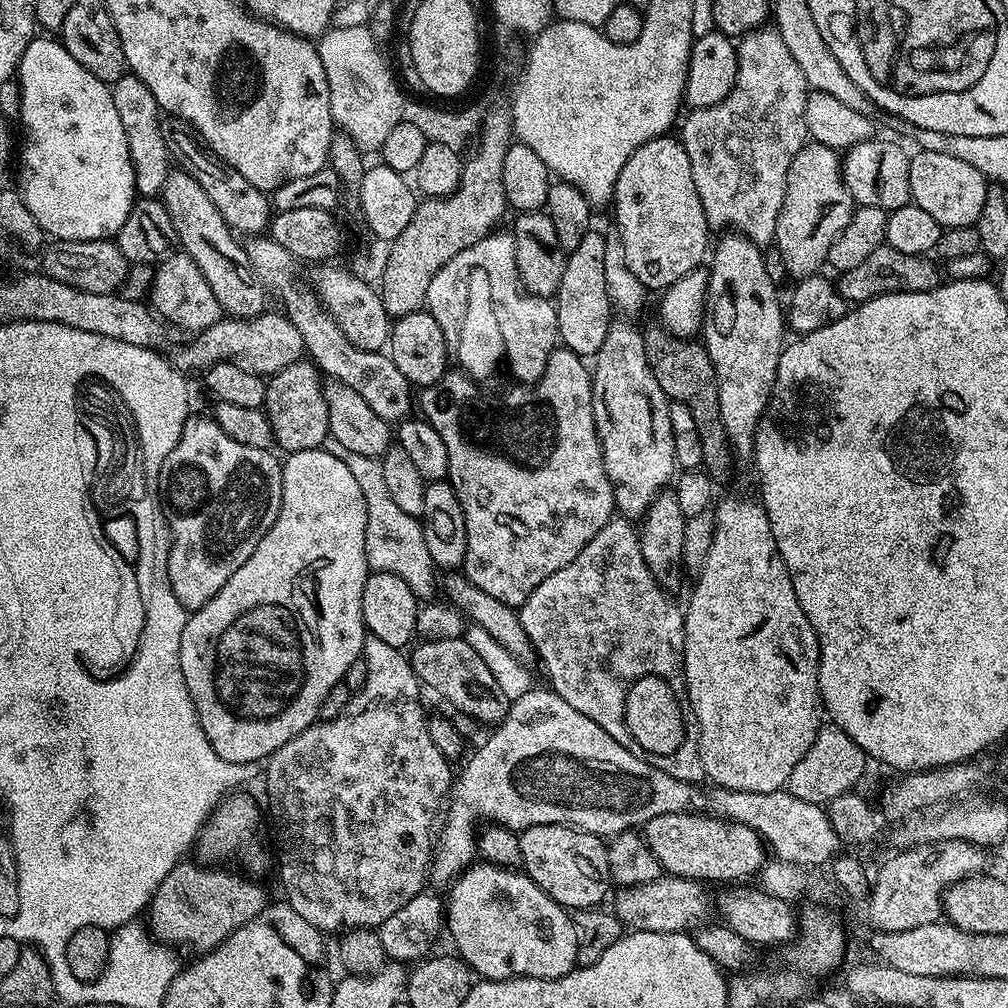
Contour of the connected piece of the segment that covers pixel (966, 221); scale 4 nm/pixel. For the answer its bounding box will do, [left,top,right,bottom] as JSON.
[908,151,990,229]

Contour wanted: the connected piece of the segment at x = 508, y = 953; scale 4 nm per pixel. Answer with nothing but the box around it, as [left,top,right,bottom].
[446,862,578,980]

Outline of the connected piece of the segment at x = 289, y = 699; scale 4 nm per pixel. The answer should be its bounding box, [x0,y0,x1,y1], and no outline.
[180,447,370,764]

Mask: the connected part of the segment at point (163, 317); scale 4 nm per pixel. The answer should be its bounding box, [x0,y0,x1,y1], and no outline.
[150,250,222,334]

